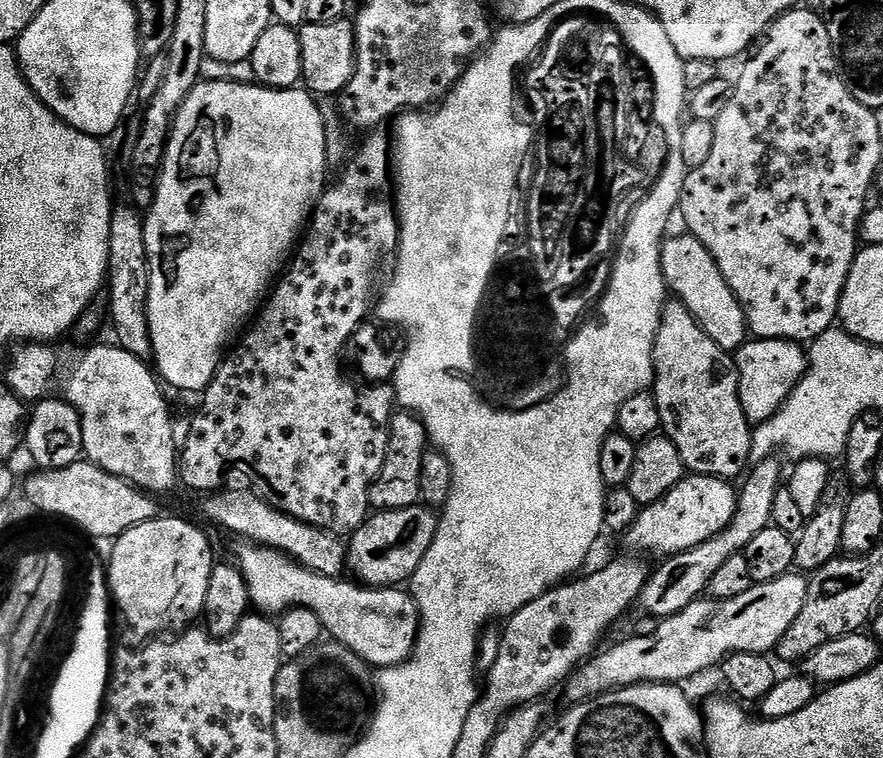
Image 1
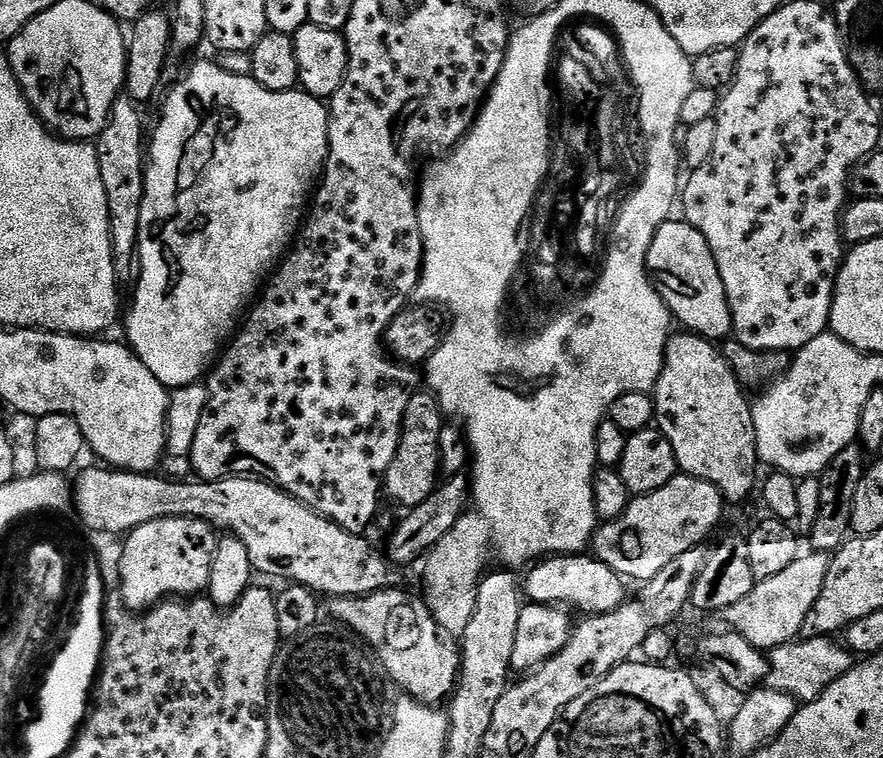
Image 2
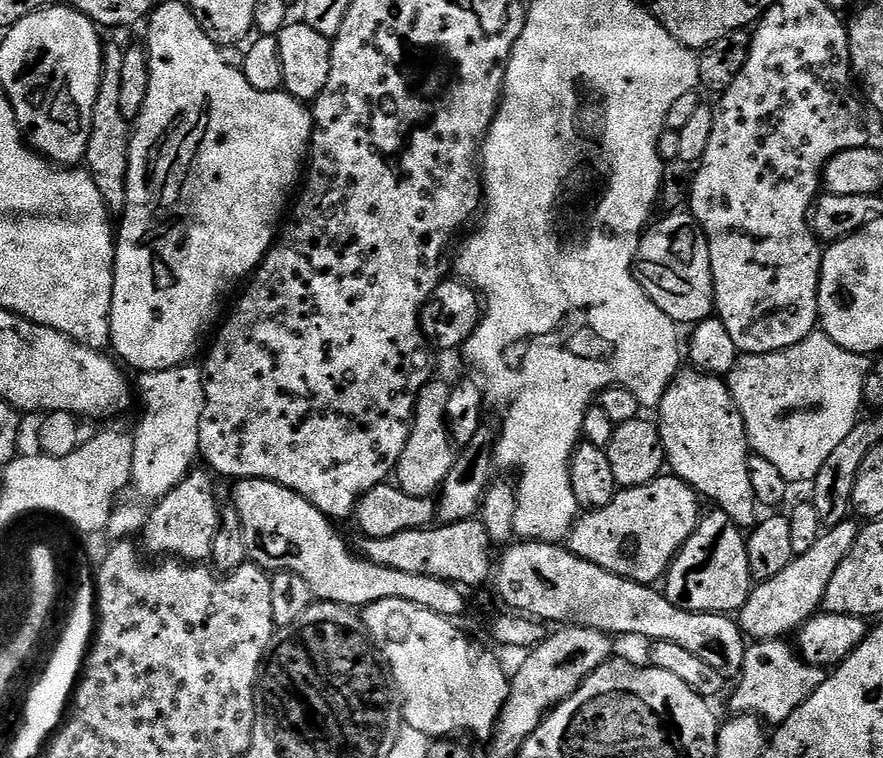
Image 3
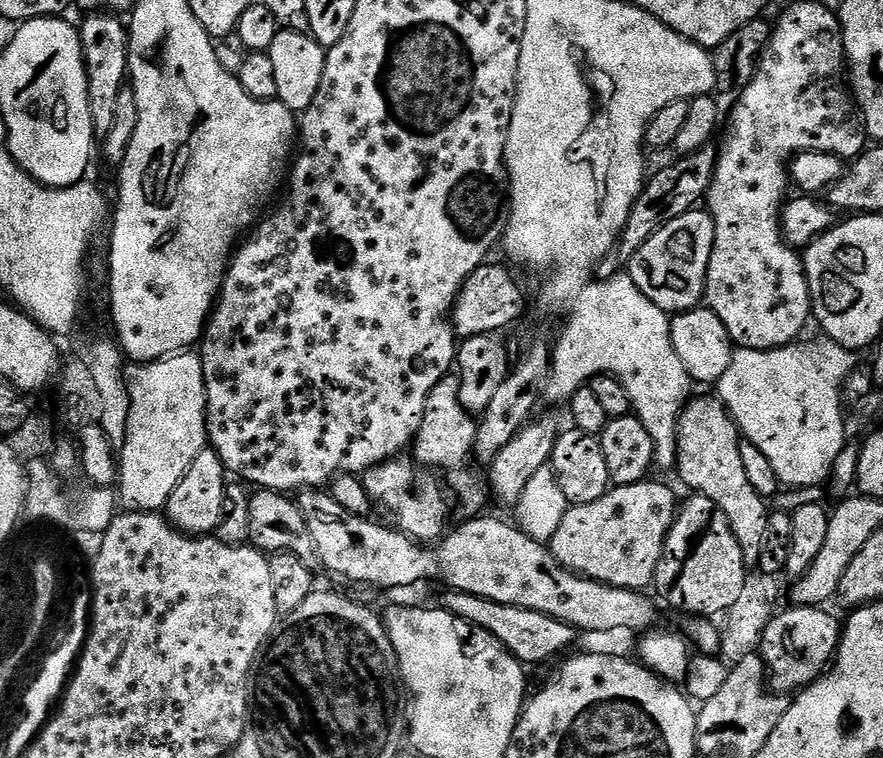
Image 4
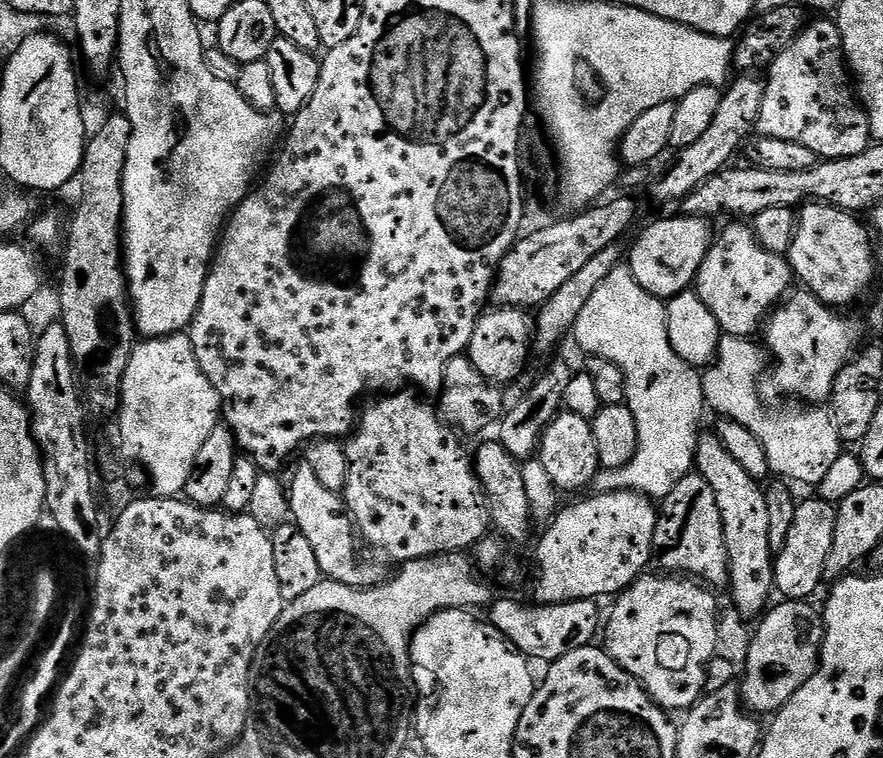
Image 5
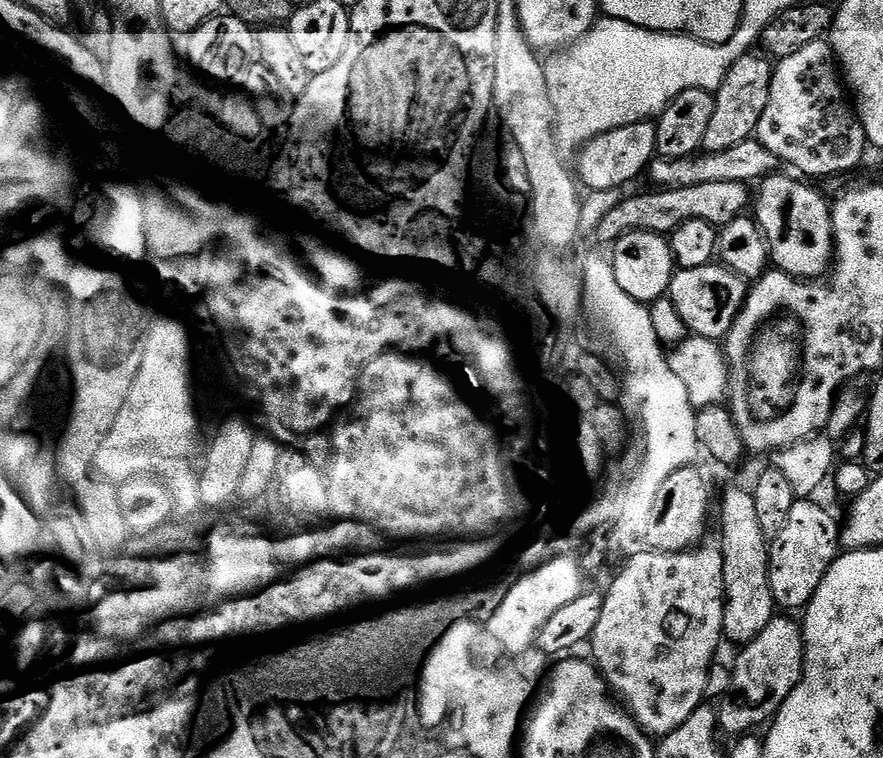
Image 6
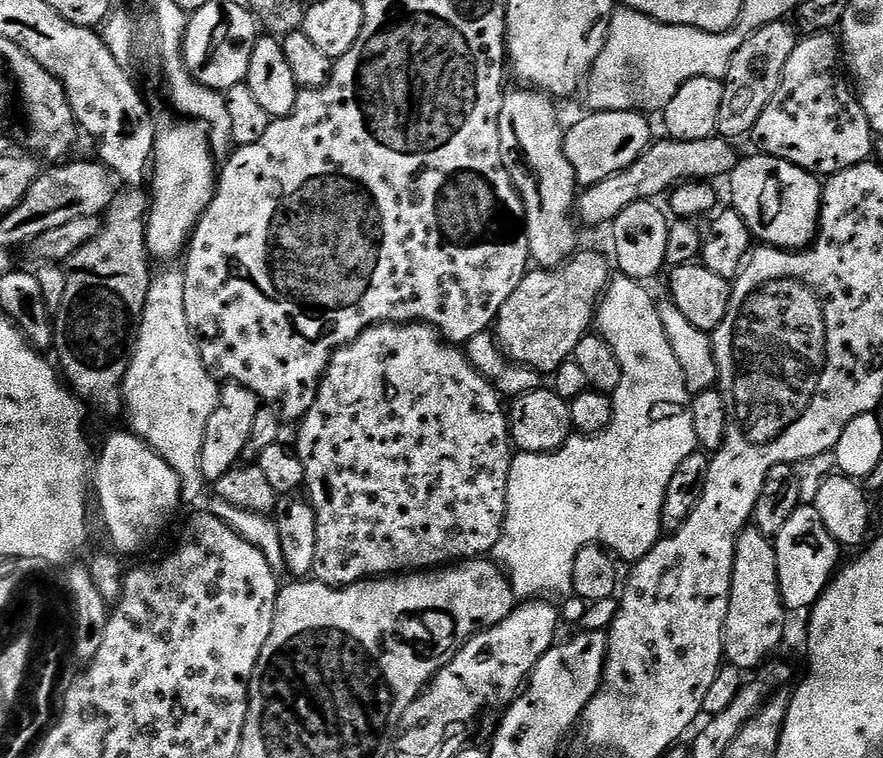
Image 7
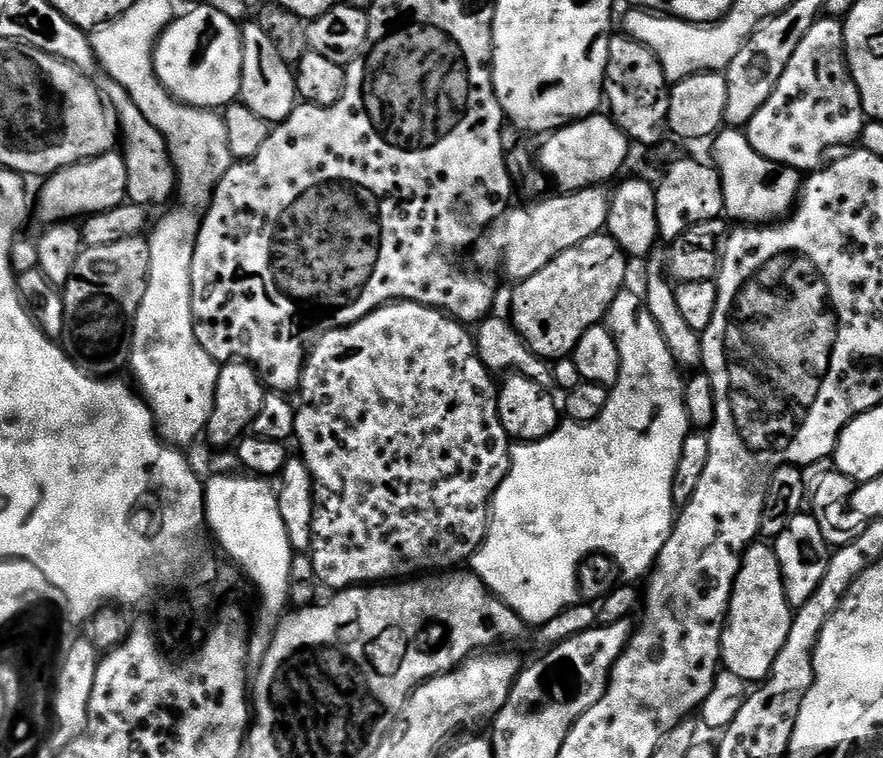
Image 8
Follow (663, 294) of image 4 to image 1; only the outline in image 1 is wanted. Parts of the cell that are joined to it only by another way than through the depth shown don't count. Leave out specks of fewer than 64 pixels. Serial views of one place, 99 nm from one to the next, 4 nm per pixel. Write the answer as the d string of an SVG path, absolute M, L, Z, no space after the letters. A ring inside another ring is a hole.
M690 234L683 235L673 235L664 242L662 270L667 291L684 303L686 310L694 314L698 326L702 326L724 352L735 354L750 336L746 314L734 290L730 290L726 278L722 278L722 270L718 270L718 262L714 262L710 250Z

